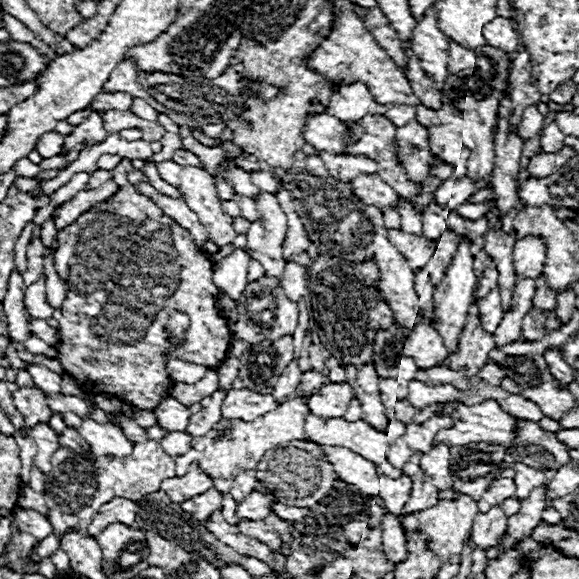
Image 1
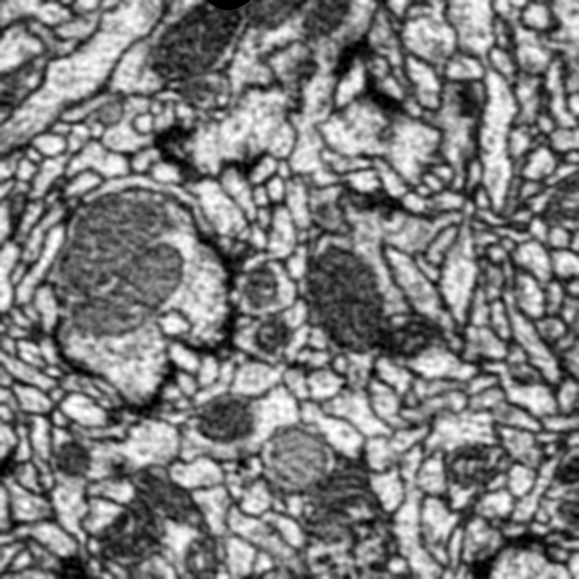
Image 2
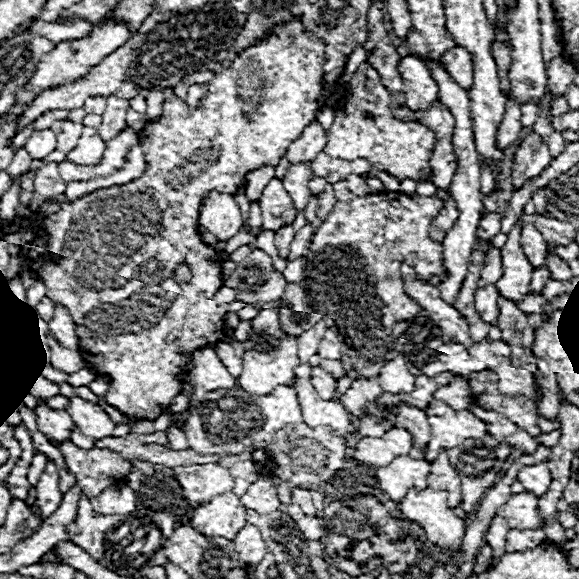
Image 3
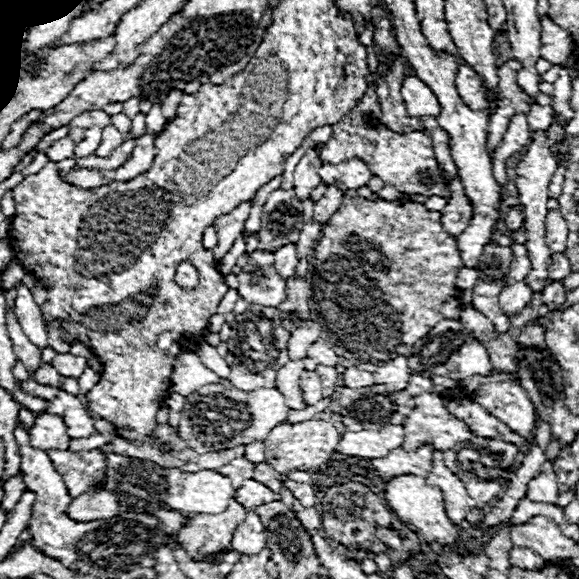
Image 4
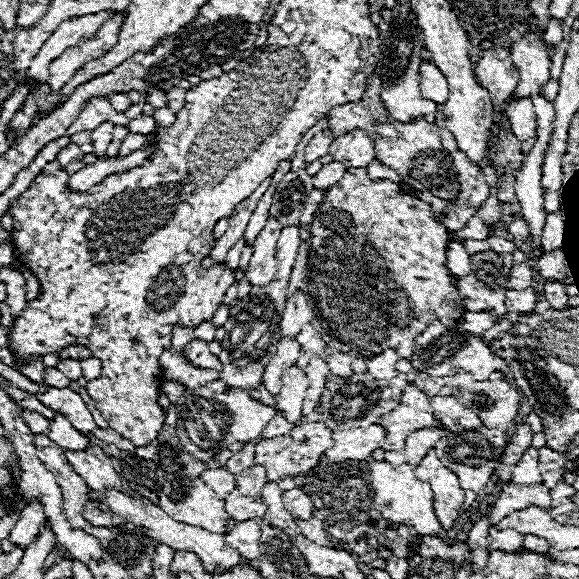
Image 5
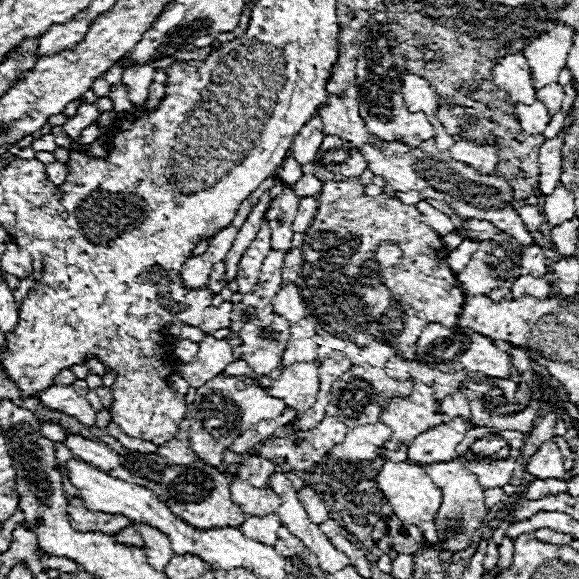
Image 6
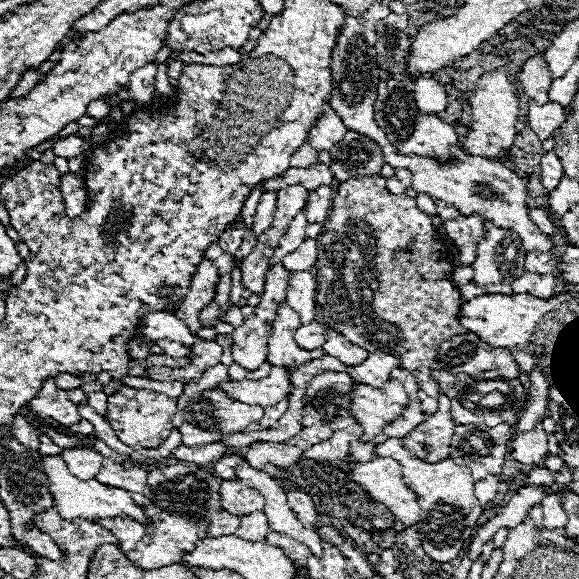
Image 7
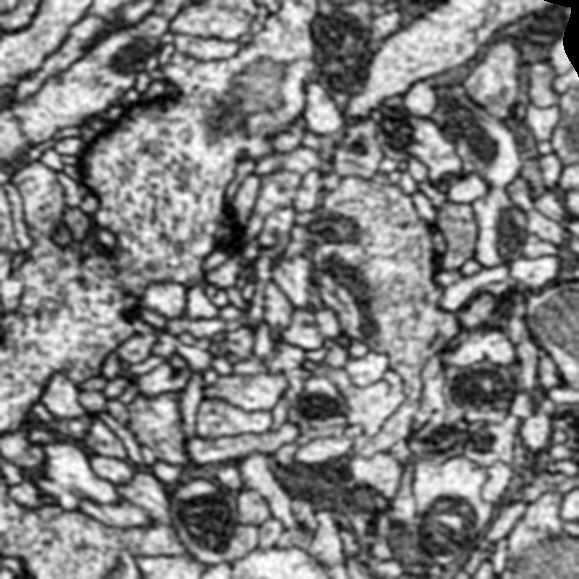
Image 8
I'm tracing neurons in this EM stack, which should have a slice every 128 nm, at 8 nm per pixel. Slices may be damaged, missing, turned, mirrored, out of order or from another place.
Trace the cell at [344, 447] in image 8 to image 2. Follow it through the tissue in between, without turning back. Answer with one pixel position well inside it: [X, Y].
[379, 453]

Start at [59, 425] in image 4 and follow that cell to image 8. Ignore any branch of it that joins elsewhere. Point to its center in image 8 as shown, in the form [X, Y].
[114, 470]

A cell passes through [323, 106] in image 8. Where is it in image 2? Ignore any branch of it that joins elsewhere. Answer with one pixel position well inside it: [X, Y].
[296, 195]

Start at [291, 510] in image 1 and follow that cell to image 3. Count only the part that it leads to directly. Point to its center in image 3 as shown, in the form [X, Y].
[302, 498]

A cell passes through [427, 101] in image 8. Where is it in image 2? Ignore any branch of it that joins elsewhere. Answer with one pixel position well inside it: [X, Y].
[427, 88]

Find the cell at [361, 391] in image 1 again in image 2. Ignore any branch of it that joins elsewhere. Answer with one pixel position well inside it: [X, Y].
[382, 399]

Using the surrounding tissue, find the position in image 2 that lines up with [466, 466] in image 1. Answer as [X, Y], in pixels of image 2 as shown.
[458, 472]

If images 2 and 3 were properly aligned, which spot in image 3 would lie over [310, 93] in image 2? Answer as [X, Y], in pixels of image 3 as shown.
[304, 96]

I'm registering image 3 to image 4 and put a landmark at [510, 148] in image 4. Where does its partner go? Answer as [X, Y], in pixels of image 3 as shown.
[505, 137]

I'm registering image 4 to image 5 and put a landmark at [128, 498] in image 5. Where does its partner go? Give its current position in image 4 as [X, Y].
[112, 497]

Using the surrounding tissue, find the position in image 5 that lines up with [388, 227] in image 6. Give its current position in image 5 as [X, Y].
[390, 219]

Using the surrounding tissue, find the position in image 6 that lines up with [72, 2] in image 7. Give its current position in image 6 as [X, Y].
[47, 12]

